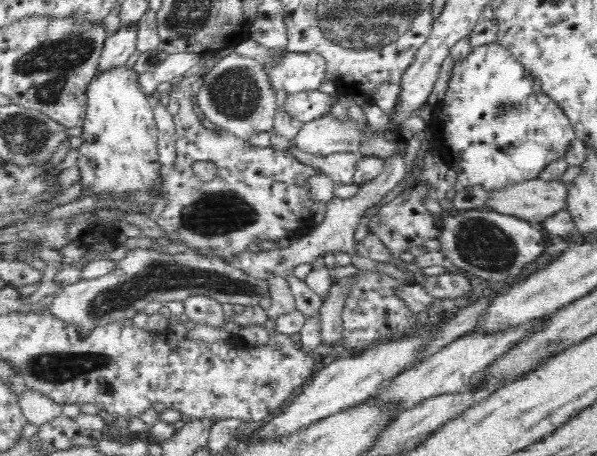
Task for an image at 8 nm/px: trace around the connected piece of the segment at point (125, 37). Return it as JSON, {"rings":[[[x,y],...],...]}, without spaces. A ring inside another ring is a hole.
{"rings":[[[137,23],[120,25],[116,33],[106,37],[97,65],[97,74],[116,70],[137,50]]]}

